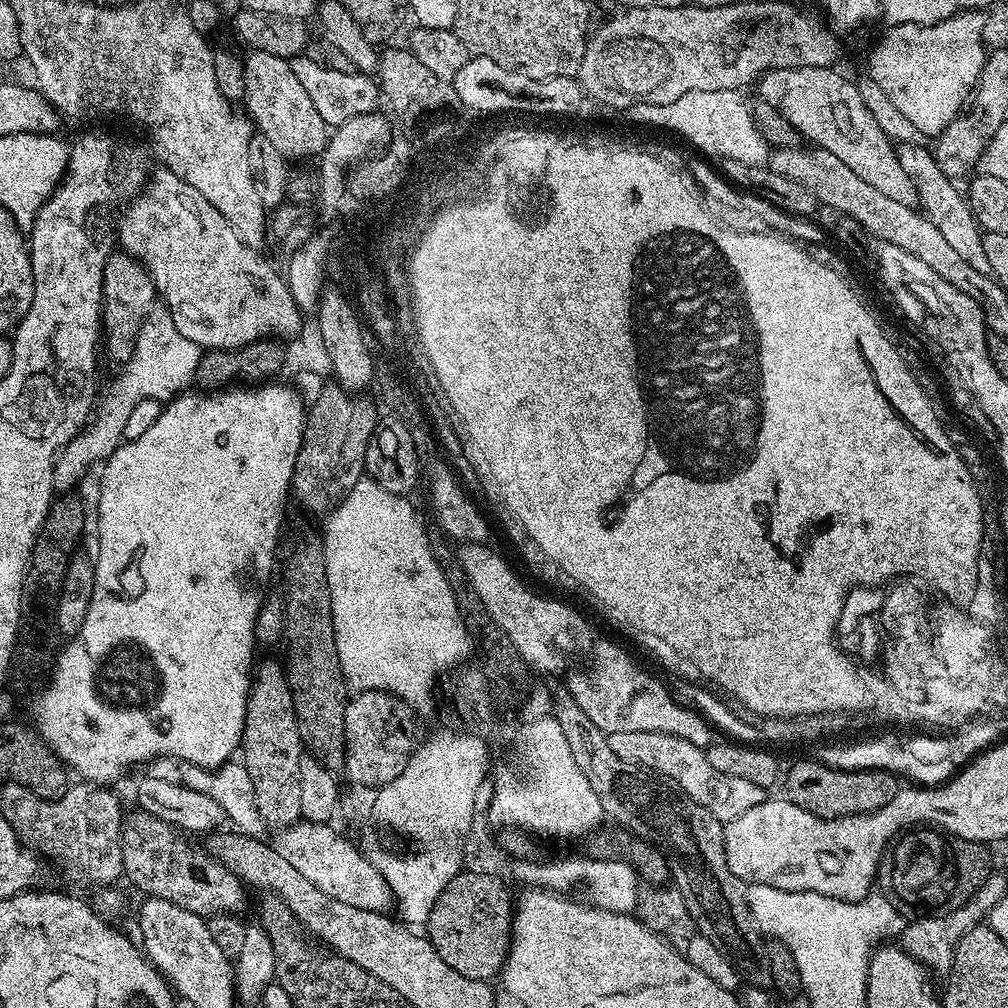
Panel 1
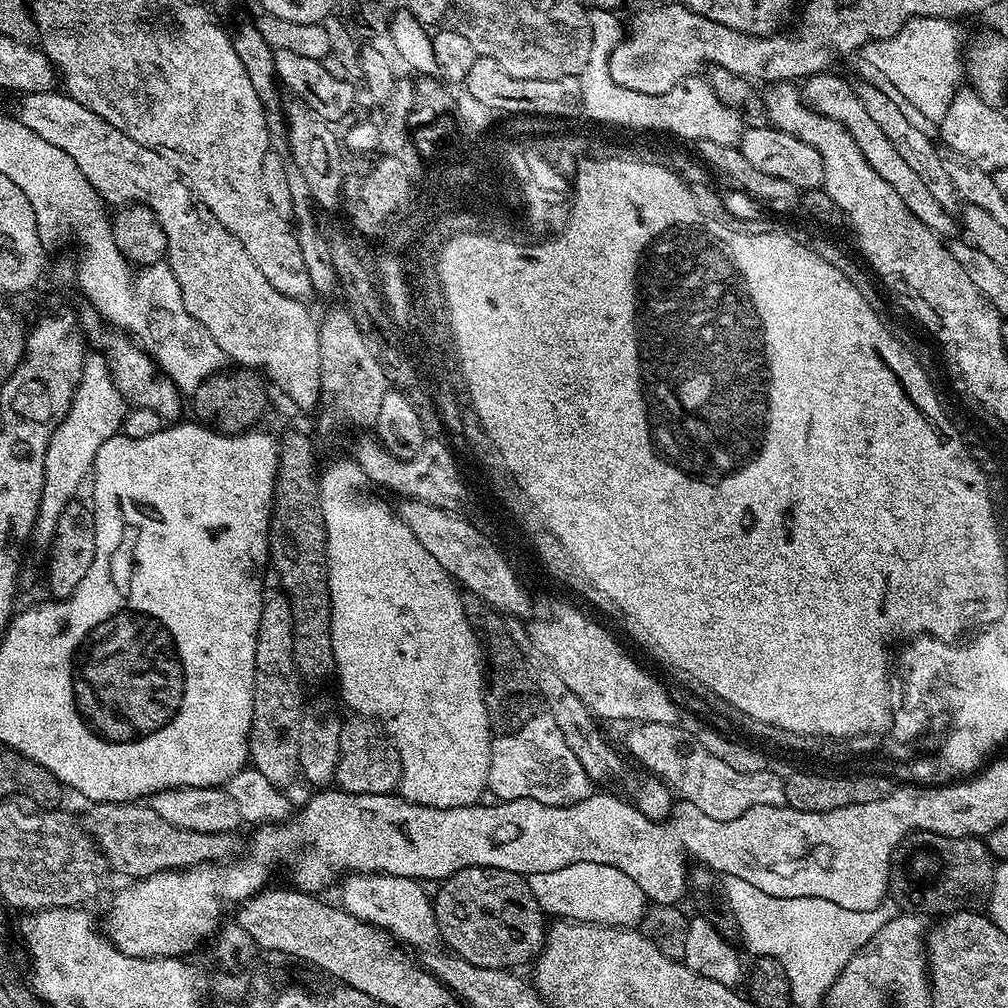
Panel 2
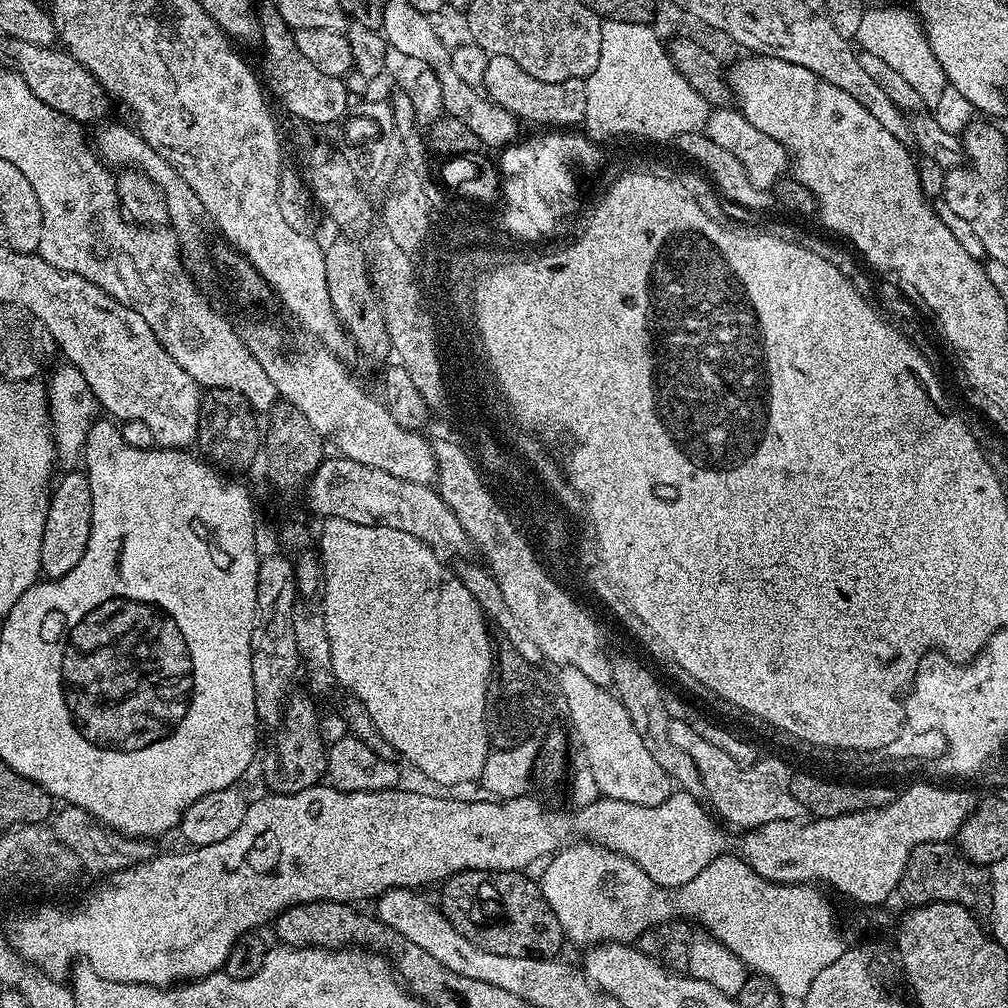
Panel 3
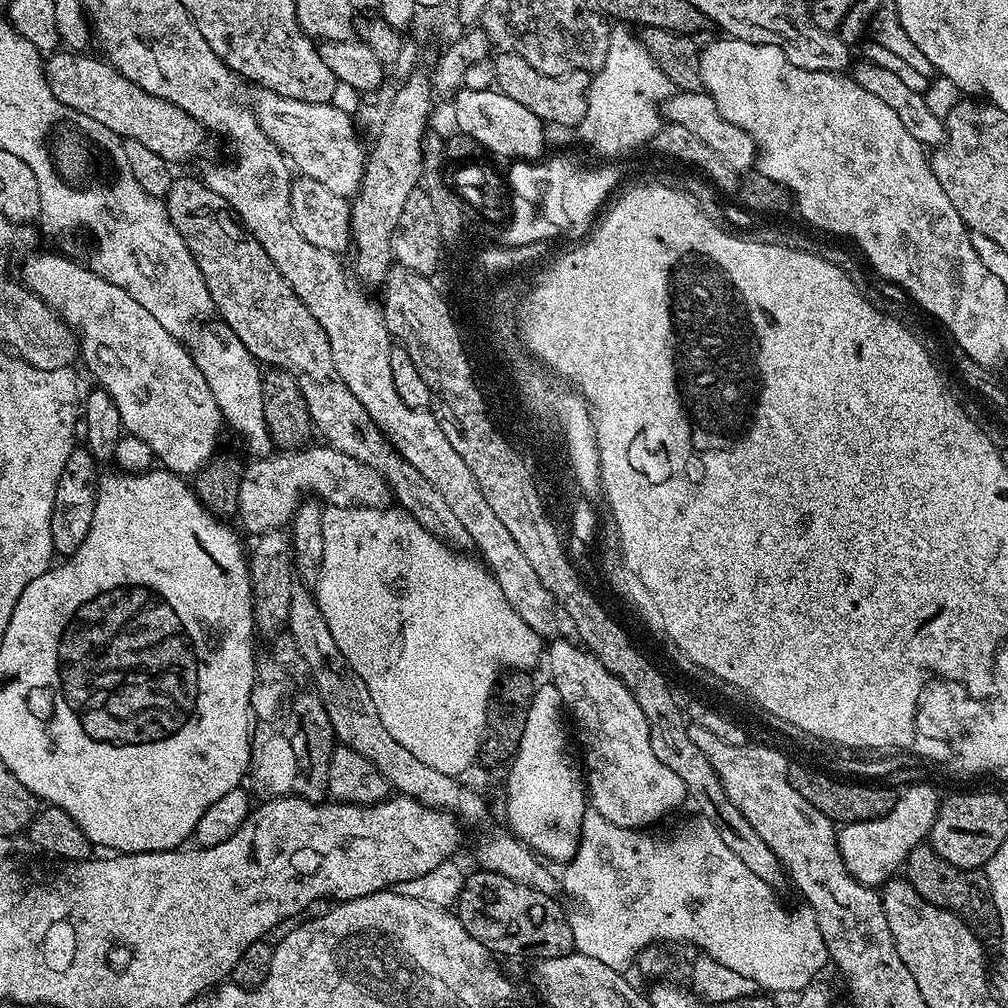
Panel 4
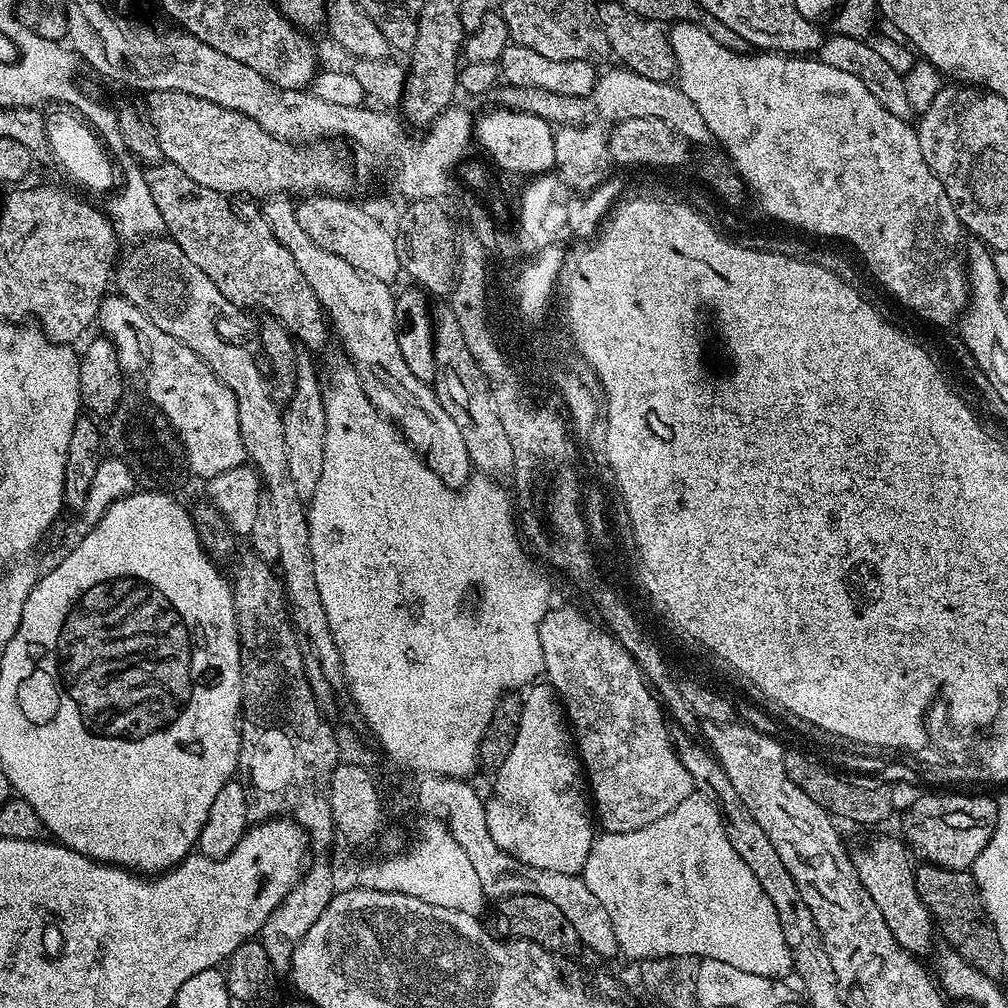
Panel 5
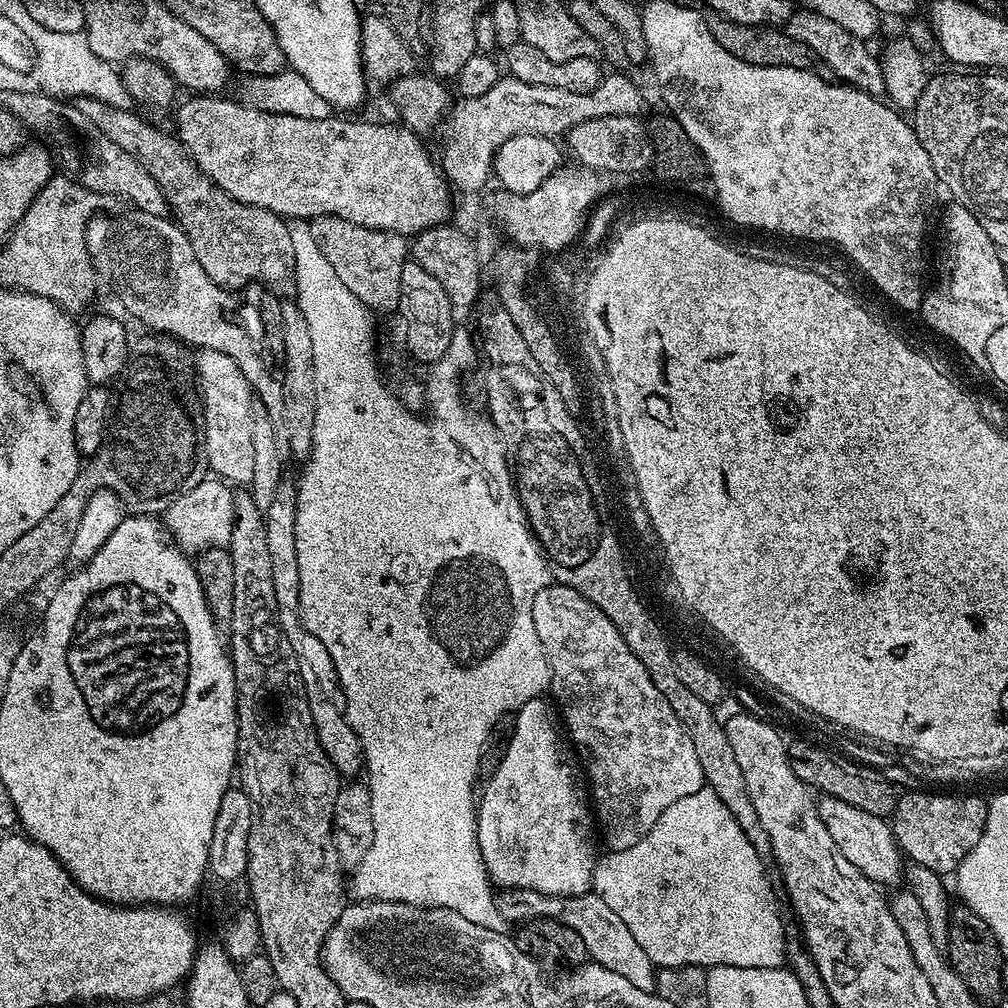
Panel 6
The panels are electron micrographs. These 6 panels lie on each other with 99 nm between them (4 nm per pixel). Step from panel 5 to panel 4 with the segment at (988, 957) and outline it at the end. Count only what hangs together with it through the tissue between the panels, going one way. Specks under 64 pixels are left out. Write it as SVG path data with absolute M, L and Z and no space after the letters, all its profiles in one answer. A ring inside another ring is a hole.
M931 843L919 844L914 850L910 850L902 869L903 875L912 883L914 890L939 908L950 910L954 914L963 916L964 921L972 925L973 929L988 928L999 925L1000 915L994 906L992 891L988 885L987 875L983 871L974 868L959 868L946 858L942 858L932 848Z

